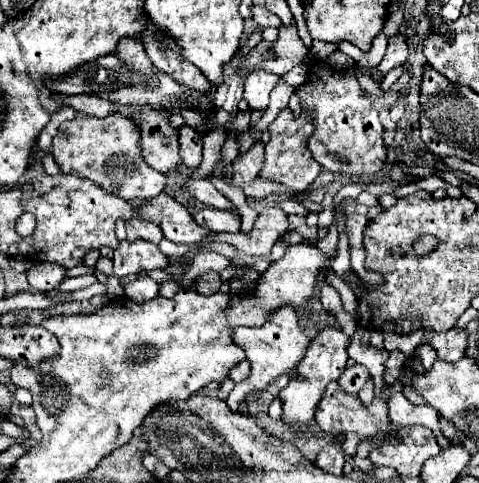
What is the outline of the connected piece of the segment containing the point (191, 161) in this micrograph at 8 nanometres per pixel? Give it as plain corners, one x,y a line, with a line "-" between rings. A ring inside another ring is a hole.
182,126
178,130
178,138
180,138
182,164
186,164
188,168
198,168
202,162
202,136
196,134
194,128

